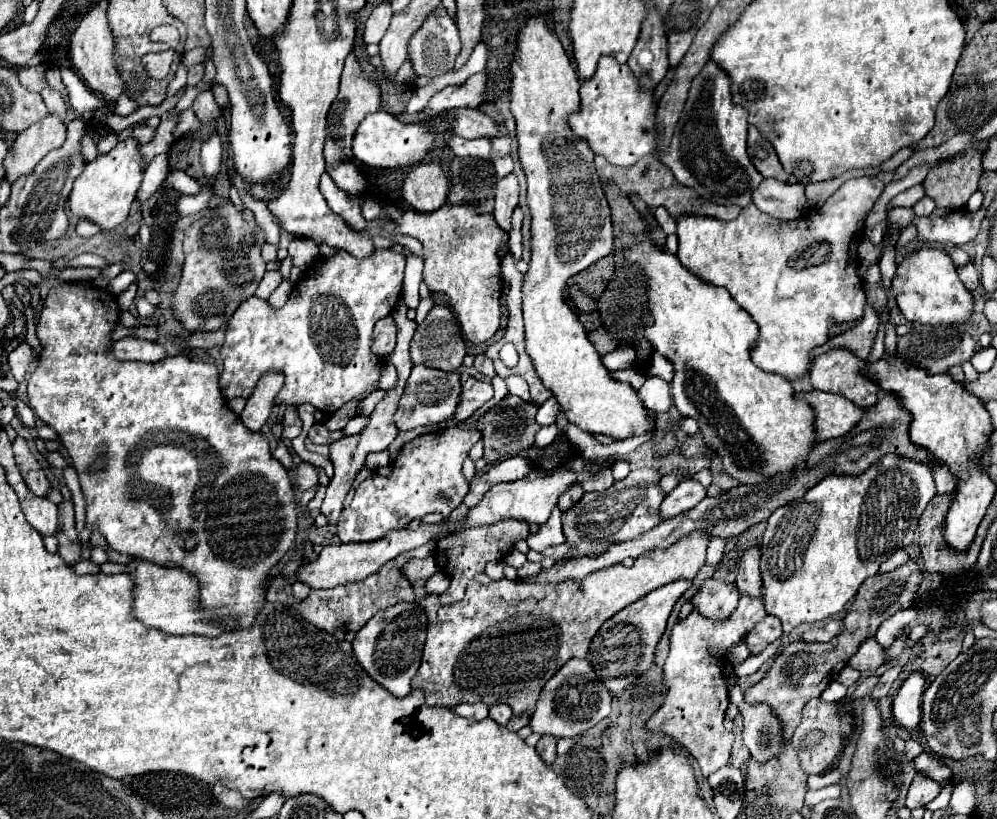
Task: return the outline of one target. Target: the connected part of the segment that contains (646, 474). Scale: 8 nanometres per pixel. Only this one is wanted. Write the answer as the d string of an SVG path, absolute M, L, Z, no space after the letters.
M650 468L634 470L624 480L614 482L604 492L586 492L578 500L578 504L574 504L570 510L564 510L562 530L566 536L566 544L570 544L566 558L592 556L592 554L598 556L598 554L604 554L604 550L608 550L608 546L616 542L638 538L644 532L656 528L662 522L660 504L664 500L658 488L658 480L660 480L660 474Z

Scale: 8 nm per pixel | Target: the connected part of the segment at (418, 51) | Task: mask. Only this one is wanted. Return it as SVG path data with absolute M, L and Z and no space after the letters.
M438 6L422 28L412 36L408 58L418 76L436 78L452 72L454 60L460 54L460 38L456 22L444 6Z

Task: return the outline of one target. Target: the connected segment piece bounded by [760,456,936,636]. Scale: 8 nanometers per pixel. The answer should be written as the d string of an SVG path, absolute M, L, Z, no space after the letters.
M884 456L862 476L824 478L800 500L774 510L762 538L760 572L766 614L780 618L783 635L788 636L800 624L816 624L840 612L854 598L860 584L878 572L878 566L890 556L890 548L894 554L912 542L918 518L934 494L932 470L926 464Z

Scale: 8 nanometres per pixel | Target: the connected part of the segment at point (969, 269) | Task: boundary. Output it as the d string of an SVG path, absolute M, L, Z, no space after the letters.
M968 264L968 266L964 266L964 268L958 268L958 274L960 274L962 284L964 284L970 292L980 286L980 274L978 274L978 270L974 268L974 264Z

